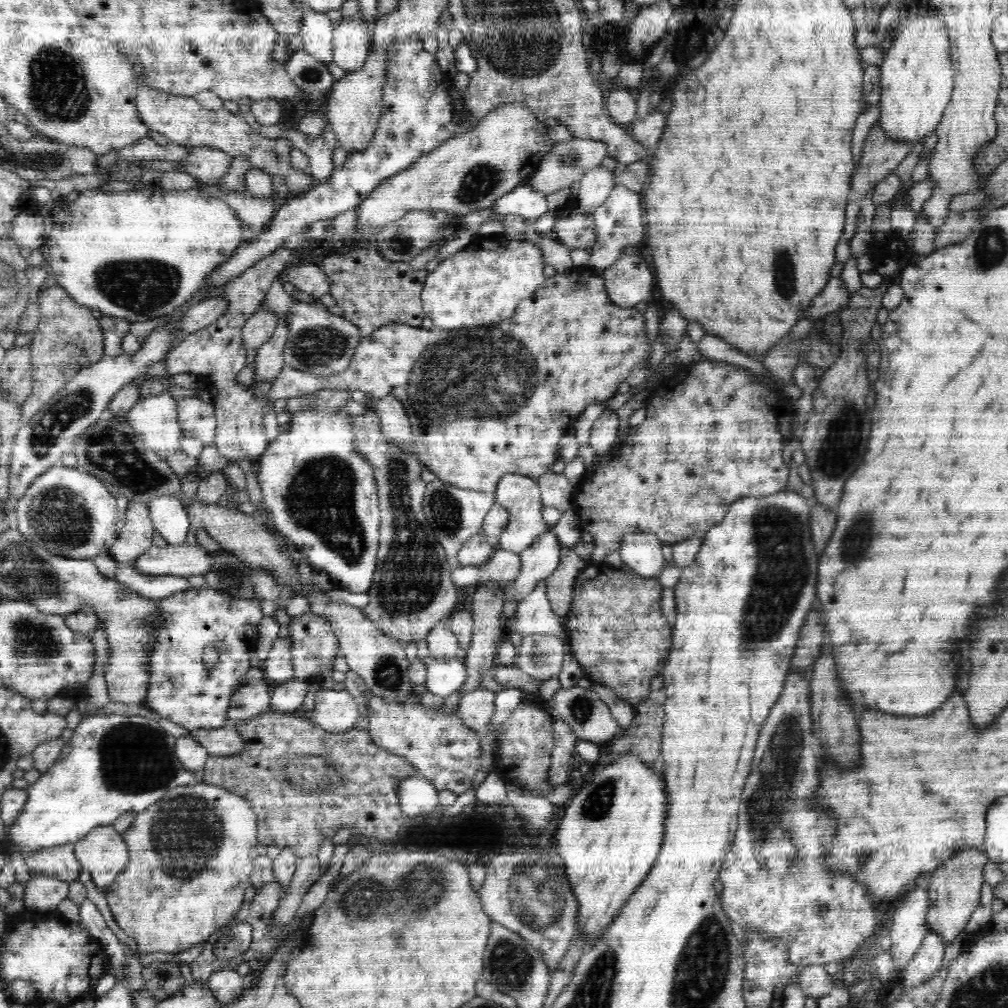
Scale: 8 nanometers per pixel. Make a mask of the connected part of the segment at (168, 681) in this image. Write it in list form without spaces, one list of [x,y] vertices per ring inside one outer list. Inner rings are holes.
[[[209,587],[190,588],[153,602],[159,606],[160,618],[154,620],[156,646],[148,654],[150,686],[145,698],[148,708],[191,732],[196,729],[222,728],[232,694],[240,688],[240,682],[244,680],[248,668],[251,668],[250,653],[255,650],[258,624],[263,616],[261,602],[231,598],[228,594]],[[206,646],[218,649],[218,662],[212,668],[204,664],[202,657]]]

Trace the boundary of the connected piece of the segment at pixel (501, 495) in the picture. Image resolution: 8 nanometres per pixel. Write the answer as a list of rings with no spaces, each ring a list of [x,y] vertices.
[[[504,473],[495,489],[495,502],[509,510],[509,524],[503,529],[498,539],[498,548],[521,555],[526,548],[532,547],[544,534],[551,532],[542,517],[542,497],[540,487],[535,479],[524,473]]]

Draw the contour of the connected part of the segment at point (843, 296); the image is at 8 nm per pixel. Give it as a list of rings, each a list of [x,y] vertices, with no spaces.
[[[832,277],[824,290],[820,292],[814,306],[806,310],[806,318],[823,320],[830,313],[838,313],[842,307],[847,307],[851,294],[844,288],[840,277]]]

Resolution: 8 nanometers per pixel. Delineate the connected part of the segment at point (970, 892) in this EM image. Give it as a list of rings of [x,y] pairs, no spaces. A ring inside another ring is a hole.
[[[966,846],[948,862],[942,863],[931,872],[927,925],[929,930],[936,931],[948,946],[955,942],[954,939],[964,930],[971,914],[980,904],[981,888],[985,883],[983,872],[988,861],[984,850]]]

